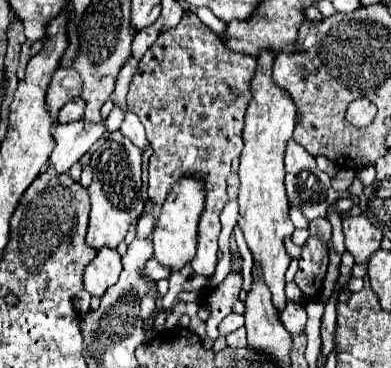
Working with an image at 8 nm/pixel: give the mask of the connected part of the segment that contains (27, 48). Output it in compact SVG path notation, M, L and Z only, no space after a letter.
M24 42L22 44L22 52L20 52L19 66L18 66L18 78L22 80L25 76L26 62L42 48L42 42Z

